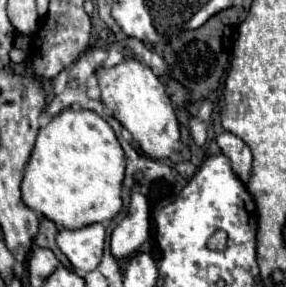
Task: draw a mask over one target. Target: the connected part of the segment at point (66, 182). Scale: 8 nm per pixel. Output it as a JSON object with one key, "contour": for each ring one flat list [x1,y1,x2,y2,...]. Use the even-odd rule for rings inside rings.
{"contour":[[65,109,59,115,55,115,47,127,39,129,21,183,23,203,33,211,41,213,45,219,65,229,81,229,85,225,105,223,111,221,121,211,123,173,125,173,125,155,111,125,105,119,101,119,95,111]]}

